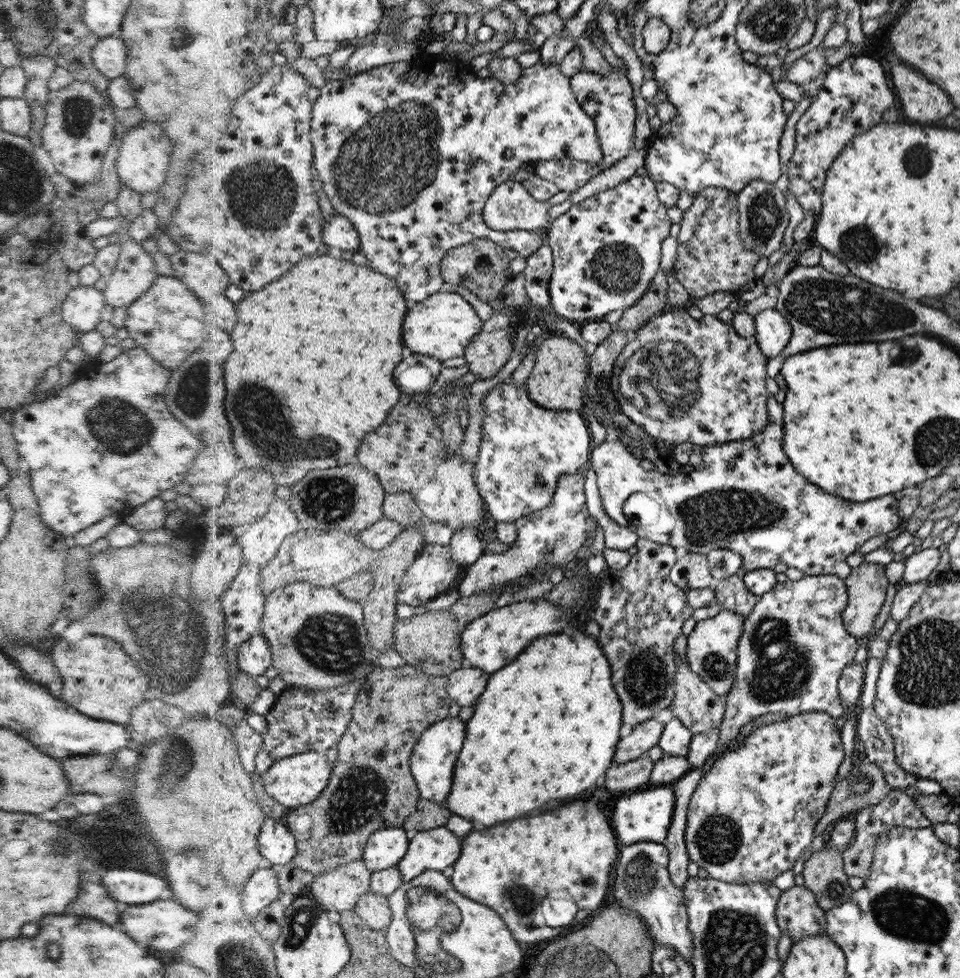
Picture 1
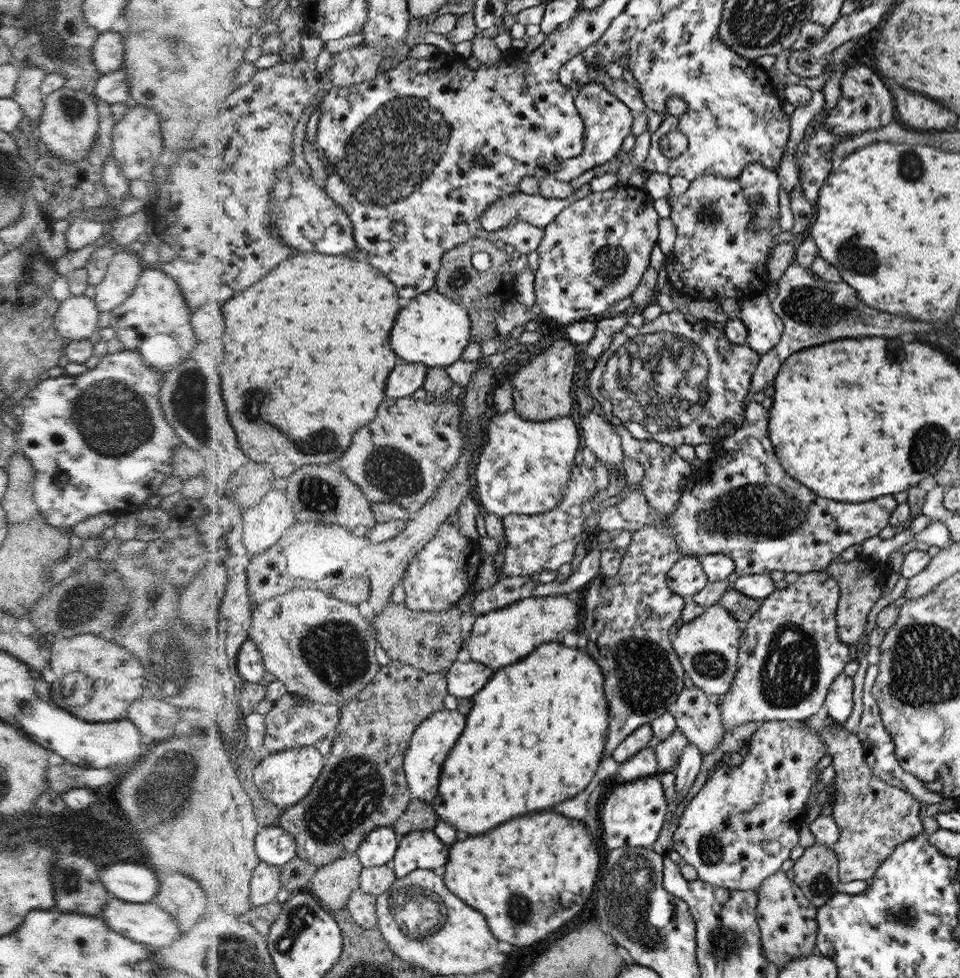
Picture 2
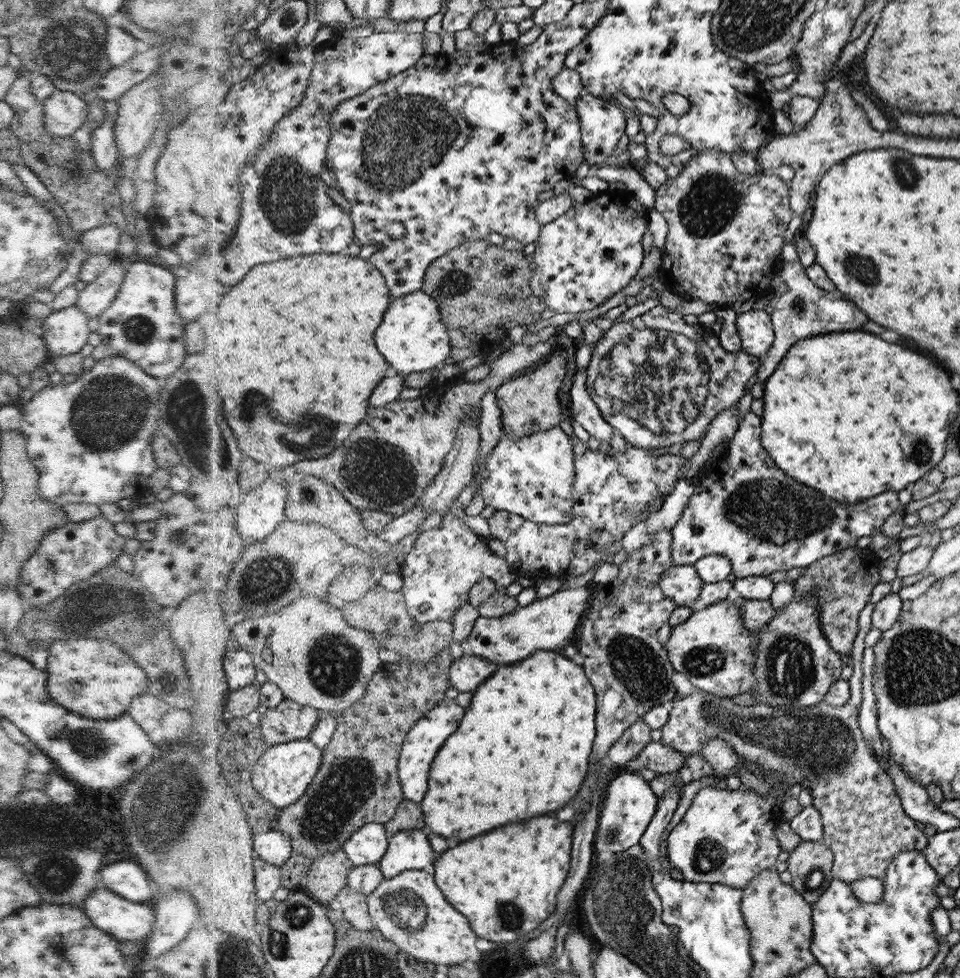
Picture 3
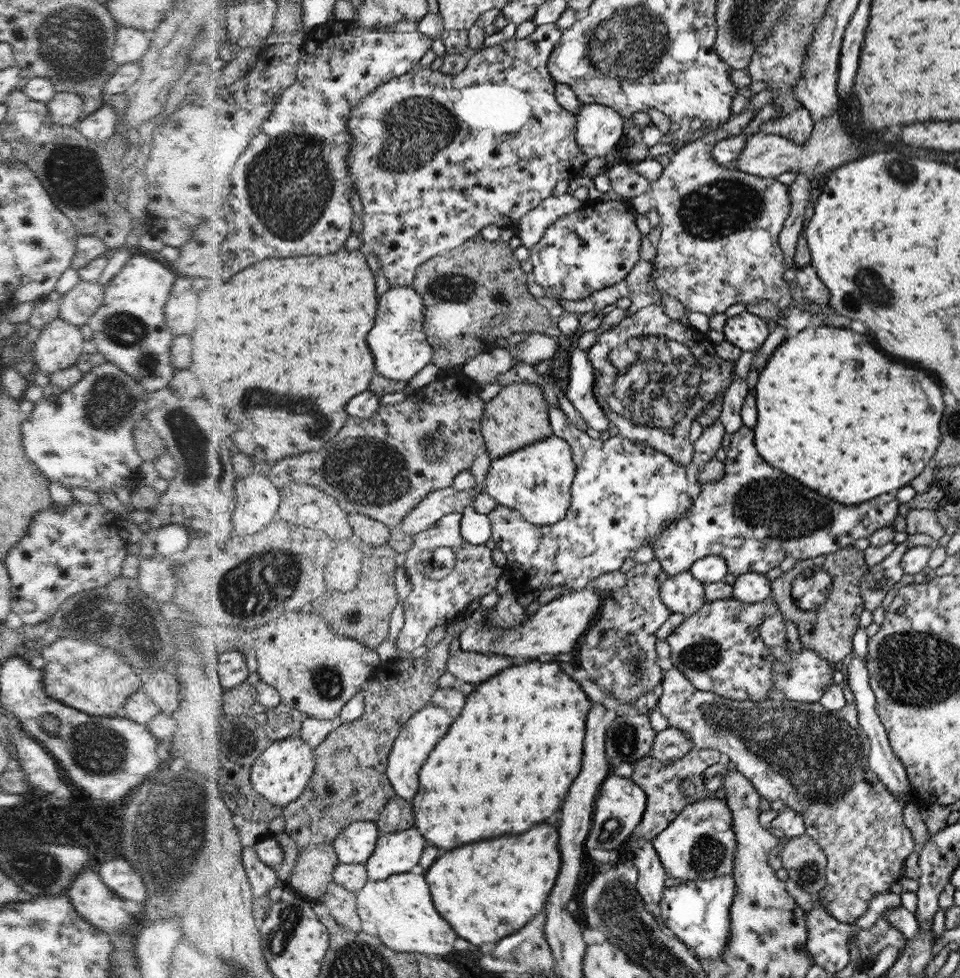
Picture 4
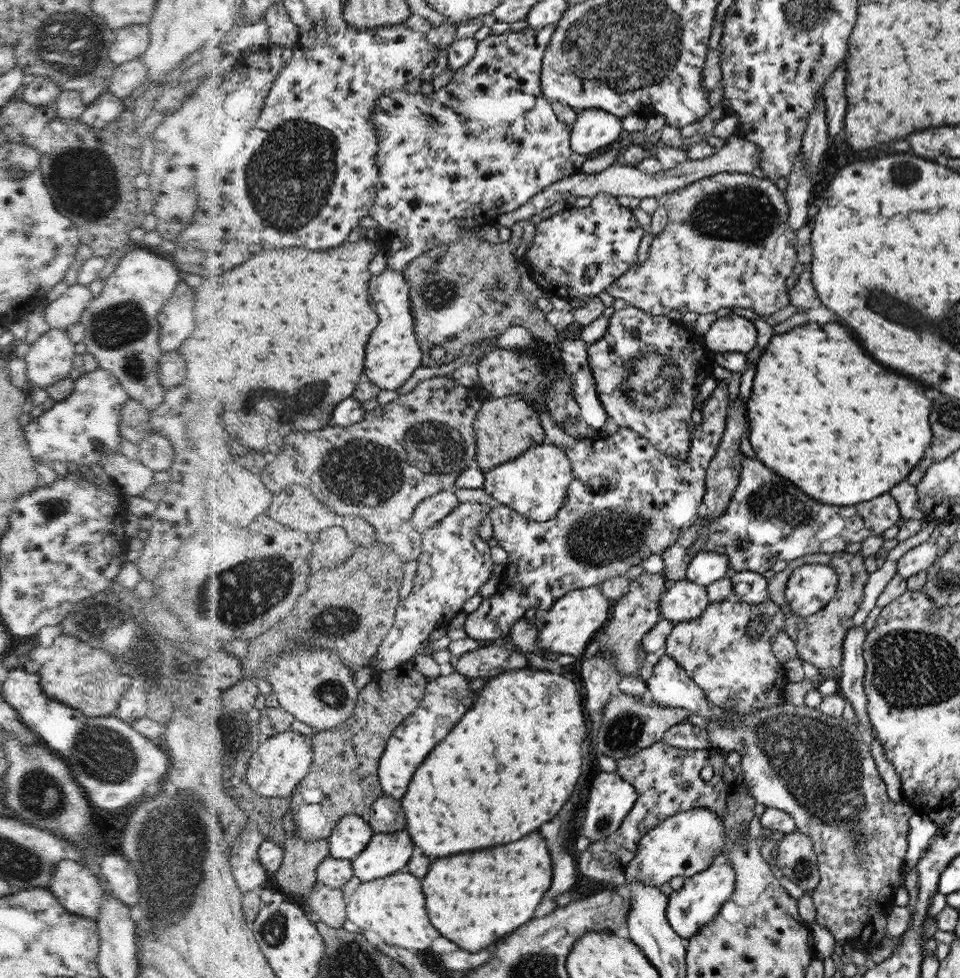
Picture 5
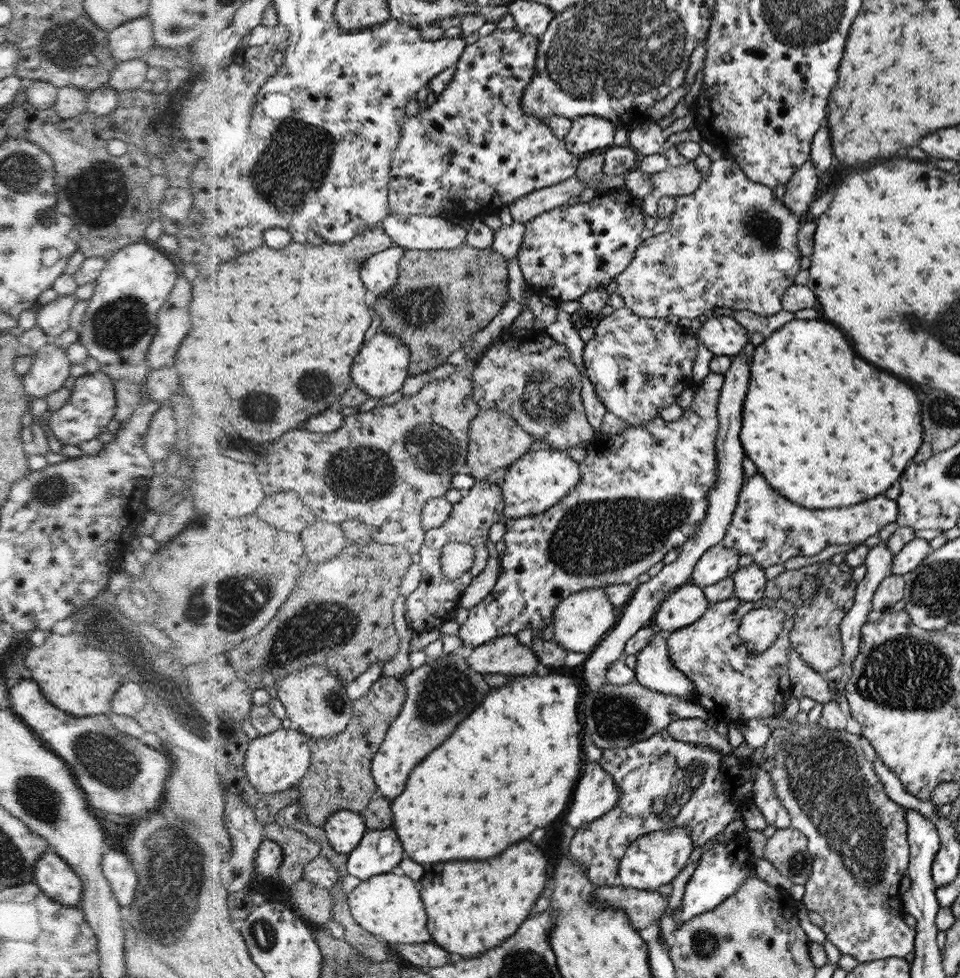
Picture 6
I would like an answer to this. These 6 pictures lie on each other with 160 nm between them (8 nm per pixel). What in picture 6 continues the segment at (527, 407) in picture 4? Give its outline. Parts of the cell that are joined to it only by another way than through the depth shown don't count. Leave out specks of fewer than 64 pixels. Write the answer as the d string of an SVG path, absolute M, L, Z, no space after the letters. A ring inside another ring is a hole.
M498 409L479 411L470 426L470 450L467 454L467 465L475 479L483 479L493 472L510 466L530 450L535 441L528 431L524 430L508 412Z

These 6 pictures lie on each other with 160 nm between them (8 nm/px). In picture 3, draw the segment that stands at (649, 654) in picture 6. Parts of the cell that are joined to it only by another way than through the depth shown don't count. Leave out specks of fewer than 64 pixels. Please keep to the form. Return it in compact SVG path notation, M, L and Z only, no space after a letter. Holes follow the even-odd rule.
M866 604L860 612L860 632L858 632L858 638L856 638L855 649L852 650L854 652L854 656L850 656L849 658L854 658L854 663L851 664L853 666L853 676L850 685L850 698L848 702L845 702L842 706L832 706L828 704L826 701L819 702L818 705L809 706L809 707L791 707L787 706L785 708L779 706L772 706L764 703L756 703L752 706L740 706L735 704L732 701L732 697L723 697L720 695L715 695L714 693L707 693L700 690L692 690L688 696L684 696L684 698L680 698L678 695L678 691L676 696L673 698L673 708L670 710L668 715L668 720L666 724L662 727L662 737L661 741L666 746L671 746L675 748L678 752L683 753L685 756L698 754L700 750L703 748L703 744L709 740L709 738L716 738L716 740L726 741L727 743L731 743L734 750L737 751L739 756L748 760L748 762L752 762L752 764L757 764L757 766L761 766L763 770L769 770L769 774L771 776L775 776L775 778L779 778L780 782L785 782L786 785L789 785L791 788L794 784L800 784L801 788L810 788L812 790L812 804L814 808L818 809L819 815L821 816L822 823L822 832L824 842L827 842L827 845L831 847L831 850L835 852L835 878L836 880L840 880L844 882L846 885L850 886L852 883L856 881L860 881L866 877L874 877L880 879L880 881L884 881L884 878L887 877L887 869L888 866L891 865L893 861L905 851L924 851L924 846L927 846L926 842L928 842L928 838L924 836L924 832L922 830L918 830L916 828L916 822L912 822L909 816L906 816L904 809L901 805L900 797L894 788L894 783L892 782L891 777L887 774L884 768L881 766L880 762L876 760L876 756L874 752L867 745L866 739L863 737L862 728L859 726L859 708L861 707L863 701L863 690L861 678L863 675L862 667L861 667L861 658L864 656L864 650L866 649L865 645L865 636L870 631L872 626L872 613L875 608L875 604Z

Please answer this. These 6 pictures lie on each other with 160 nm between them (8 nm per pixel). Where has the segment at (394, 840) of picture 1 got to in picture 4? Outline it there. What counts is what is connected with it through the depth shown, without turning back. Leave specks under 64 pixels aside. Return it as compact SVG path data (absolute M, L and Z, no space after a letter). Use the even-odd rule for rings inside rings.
M360 821L347 826L333 844L343 864L368 863L375 856L382 832L377 821Z

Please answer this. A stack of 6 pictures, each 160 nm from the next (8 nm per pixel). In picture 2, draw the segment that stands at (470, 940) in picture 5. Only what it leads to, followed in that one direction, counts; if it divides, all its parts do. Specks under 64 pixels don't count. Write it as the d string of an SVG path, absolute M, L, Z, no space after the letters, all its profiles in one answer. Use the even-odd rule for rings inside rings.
M534 814L504 822L488 834L472 836L452 846L451 862L442 872L448 888L468 906L487 916L495 937L516 946L528 946L558 930L572 920L586 900L598 878L600 856L594 848L590 834L582 820L566 818L560 814Z

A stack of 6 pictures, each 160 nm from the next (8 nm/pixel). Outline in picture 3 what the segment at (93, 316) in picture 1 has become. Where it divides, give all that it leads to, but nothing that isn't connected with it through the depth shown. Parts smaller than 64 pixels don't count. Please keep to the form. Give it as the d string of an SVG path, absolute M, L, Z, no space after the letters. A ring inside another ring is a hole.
M77 304L51 310L43 322L43 329L51 358L80 352L91 333L89 318Z

